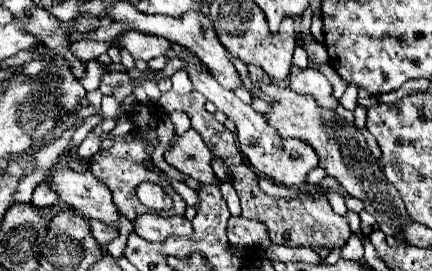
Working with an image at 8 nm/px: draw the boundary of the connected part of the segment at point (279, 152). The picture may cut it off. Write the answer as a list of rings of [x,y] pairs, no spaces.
[[[191,58],[187,60],[187,66],[185,70],[189,72],[189,78],[193,82],[193,88],[197,92],[201,92],[207,100],[211,100],[217,110],[225,112],[227,118],[233,118],[235,124],[237,124],[237,140],[239,140],[239,148],[241,152],[247,156],[247,160],[251,162],[251,166],[273,178],[275,182],[283,182],[285,186],[299,186],[299,184],[305,184],[307,180],[307,174],[319,164],[319,156],[317,152],[303,140],[297,140],[297,138],[289,138],[289,140],[283,140],[281,136],[277,136],[277,132],[273,128],[269,128],[265,122],[257,122],[257,112],[241,102],[231,90],[223,88],[221,84],[217,84],[217,80],[205,72],[201,72],[201,62],[197,58]]]

